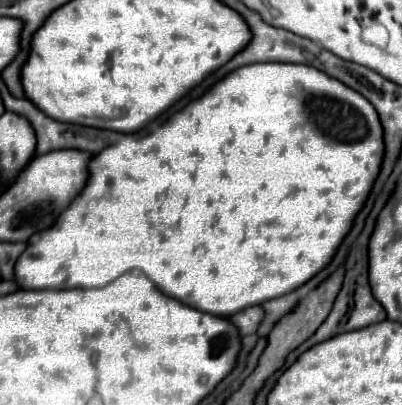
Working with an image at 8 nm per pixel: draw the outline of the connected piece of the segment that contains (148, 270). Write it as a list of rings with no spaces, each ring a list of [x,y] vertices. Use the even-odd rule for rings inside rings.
[[[250,64],[242,70],[234,70],[232,74],[228,74],[224,80],[216,82],[202,98],[194,100],[192,104],[188,104],[182,112],[174,114],[170,120],[166,120],[160,128],[156,128],[152,134],[144,136],[144,138],[136,138],[134,142],[120,142],[120,144],[114,144],[114,146],[108,146],[104,148],[100,154],[96,154],[90,162],[90,178],[88,178],[88,184],[86,188],[76,196],[76,202],[70,204],[70,208],[58,218],[58,222],[44,230],[42,234],[36,234],[32,236],[32,240],[28,242],[28,248],[26,252],[18,258],[16,262],[16,282],[20,284],[20,288],[24,290],[36,290],[36,288],[92,288],[92,286],[104,286],[108,282],[112,282],[114,278],[118,278],[120,274],[124,274],[126,270],[132,270],[132,268],[138,268],[142,270],[156,286],[160,292],[164,292],[166,296],[170,298],[176,298],[180,300],[182,304],[186,306],[192,306],[196,310],[202,310],[202,312],[208,312],[208,314],[216,314],[216,316],[232,316],[248,306],[260,306],[264,304],[266,300],[272,300],[272,298],[278,298],[278,296],[284,296],[288,292],[294,292],[296,288],[304,286],[310,278],[314,278],[318,272],[322,272],[332,256],[336,254],[338,246],[342,244],[342,240],[348,236],[352,224],[354,224],[354,218],[358,216],[358,212],[364,208],[364,202],[368,200],[370,196],[370,190],[372,190],[372,182],[376,182],[376,174],[380,174],[380,158],[384,158],[384,130],[380,130],[380,118],[376,114],[376,108],[362,96],[362,94],[356,94],[356,90],[352,90],[350,86],[344,86],[340,84],[340,80],[316,70],[314,66],[308,66],[308,64]]]

